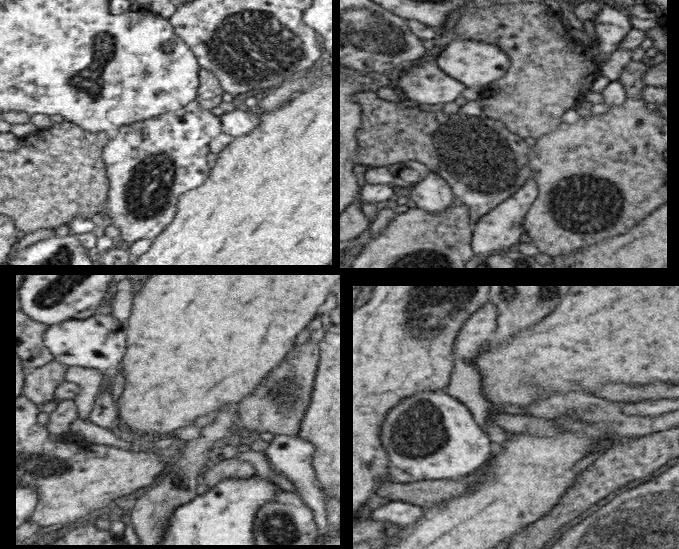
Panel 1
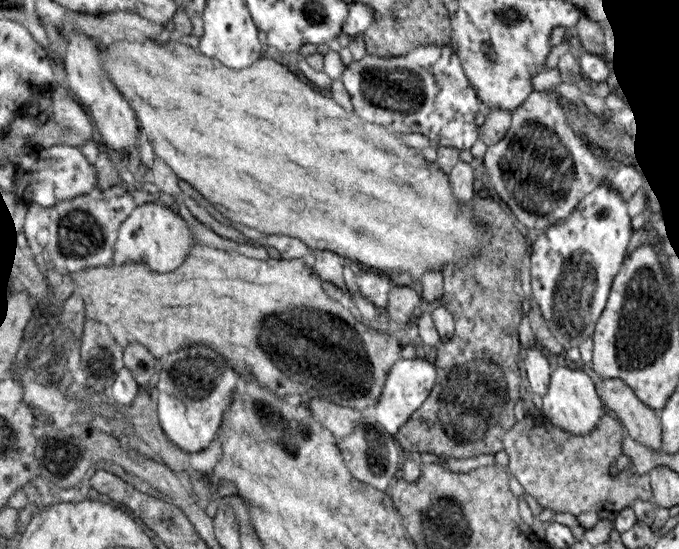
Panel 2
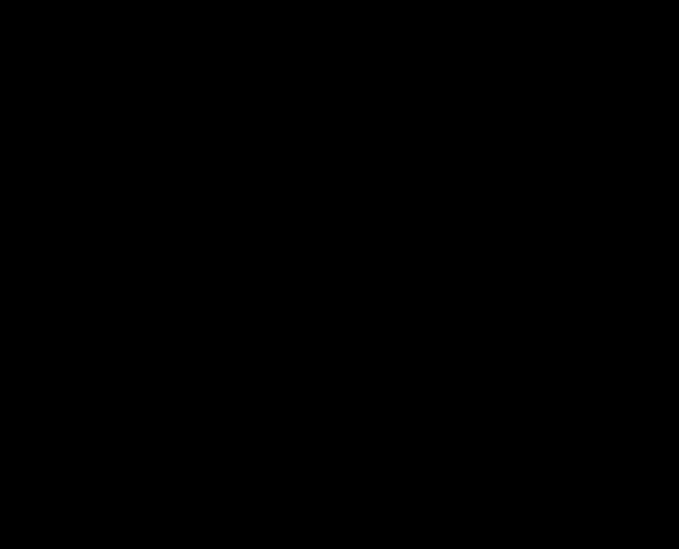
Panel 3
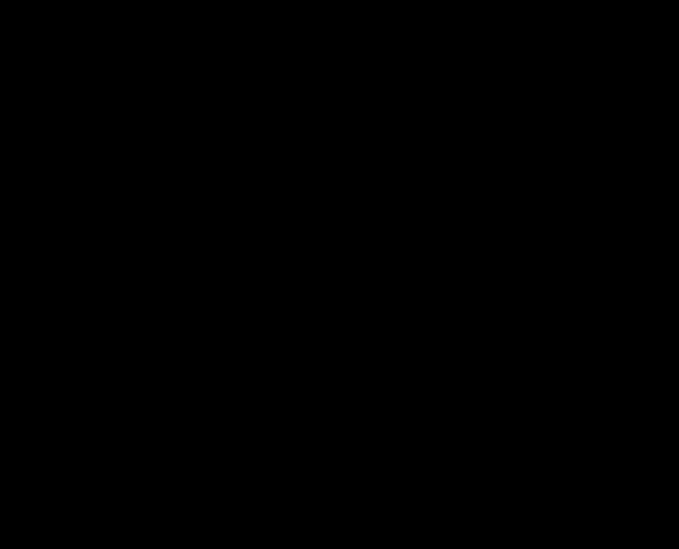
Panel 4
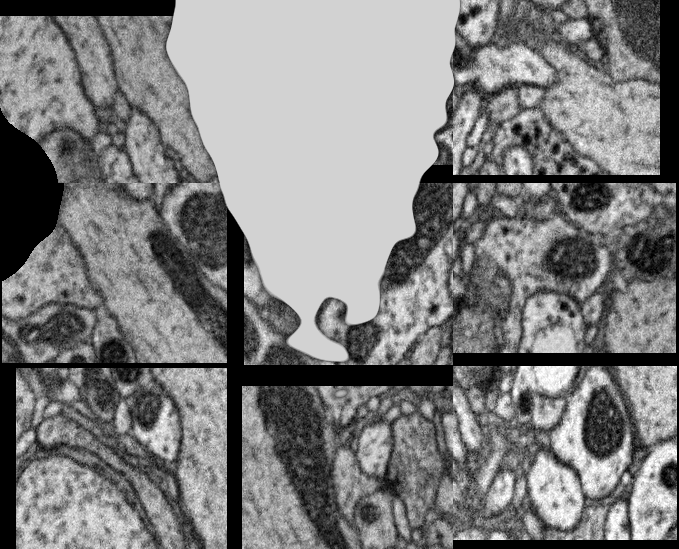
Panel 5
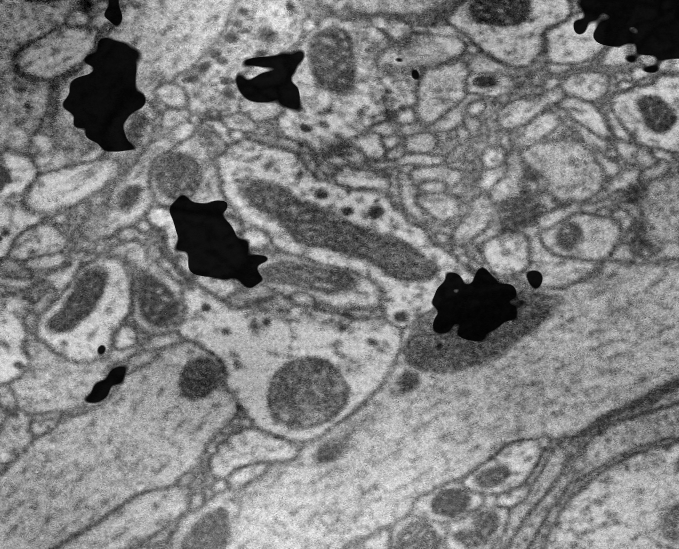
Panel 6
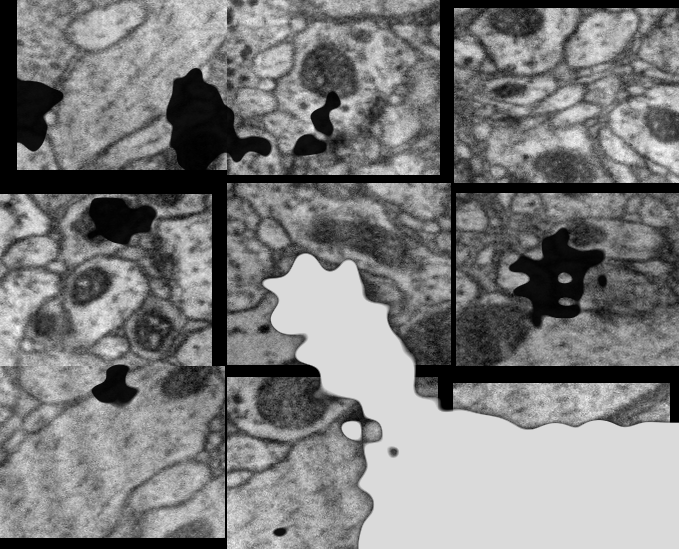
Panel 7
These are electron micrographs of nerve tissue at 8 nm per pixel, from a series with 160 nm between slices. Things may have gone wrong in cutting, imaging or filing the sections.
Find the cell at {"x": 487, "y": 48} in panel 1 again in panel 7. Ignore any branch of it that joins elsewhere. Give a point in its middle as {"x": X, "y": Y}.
{"x": 605, "y": 34}

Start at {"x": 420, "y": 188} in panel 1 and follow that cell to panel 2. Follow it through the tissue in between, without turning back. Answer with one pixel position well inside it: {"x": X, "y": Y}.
{"x": 410, "y": 382}

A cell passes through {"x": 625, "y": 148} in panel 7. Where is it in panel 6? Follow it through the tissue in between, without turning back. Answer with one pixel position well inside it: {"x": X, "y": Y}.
{"x": 586, "y": 114}

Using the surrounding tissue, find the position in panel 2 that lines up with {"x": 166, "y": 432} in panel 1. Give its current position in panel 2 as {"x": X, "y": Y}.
{"x": 151, "y": 113}

